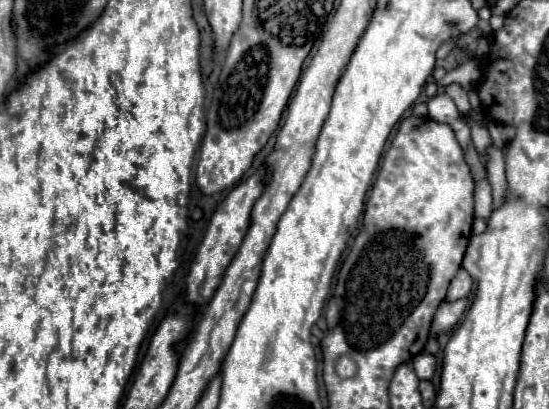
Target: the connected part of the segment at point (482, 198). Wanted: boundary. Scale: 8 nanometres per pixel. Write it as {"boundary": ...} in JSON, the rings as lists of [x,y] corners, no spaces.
{"boundary":[[[485,178],[485,180],[475,184],[475,216],[487,220],[489,214],[491,214],[491,208],[493,208],[491,186],[489,186],[489,182]]]}

